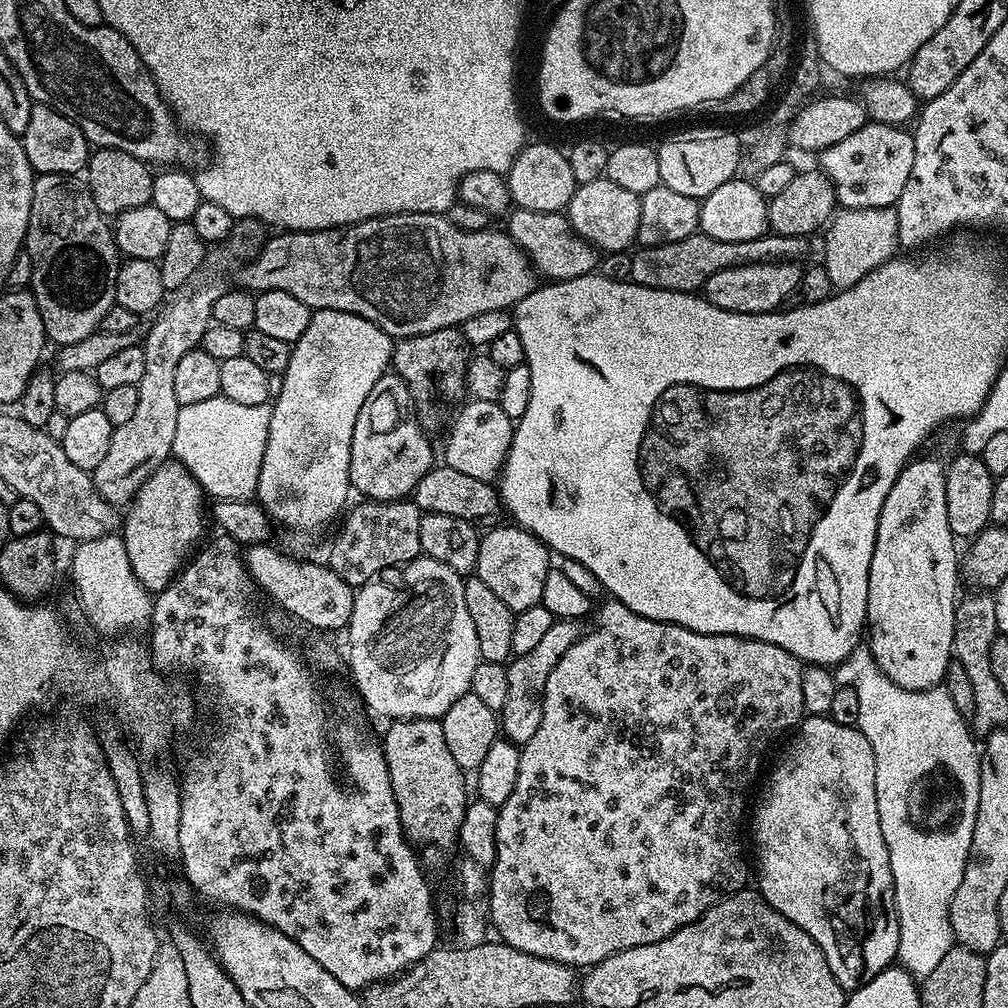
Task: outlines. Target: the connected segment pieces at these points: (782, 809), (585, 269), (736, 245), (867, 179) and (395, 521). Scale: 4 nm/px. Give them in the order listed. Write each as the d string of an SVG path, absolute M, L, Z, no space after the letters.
M821 714L821 716L805 715L804 719L800 721L798 727L795 729L792 738L793 740L788 744L788 749L784 752L784 757L780 760L780 765L768 776L768 785L765 786L764 793L761 794L760 801L756 804L756 813L753 816L751 813L750 816L750 824L752 820L752 840L756 843L754 880L760 883L758 885L760 896L771 908L778 910L778 914L790 918L790 922L794 922L794 926L806 930L810 934L810 938L814 938L814 942L818 942L822 954L826 954L826 962L830 966L830 974L834 974L838 986L842 986L845 990L855 990L863 986L866 982L870 982L870 978L882 974L882 970L893 967L896 960L896 951L898 950L898 938L900 937L900 927L898 926L898 918L896 917L896 903L894 902L894 890L892 889L892 875L890 874L890 854L886 850L886 838L882 838L882 822L878 822L878 794L876 793L876 783L874 782L874 750L870 746L870 742L866 742L866 734L862 734L859 728L855 726L842 726L838 722L834 722L831 716L827 714Z
M513 207L507 213L508 236L526 253L532 267L549 281L569 280L595 273L598 268L598 252L591 244L576 235L564 212L539 212Z
M697 234L690 238L682 238L682 242L666 242L662 246L649 248L640 246L632 252L631 283L654 290L696 294L703 289L707 280L718 274L718 270L743 264L796 262L801 259L799 256L807 254L808 243L809 241L803 236L765 234L750 242L718 242L718 238Z
M869 122L862 126L850 138L842 138L835 146L819 153L819 167L830 178L836 191L836 203L846 208L890 208L896 205L906 182L910 179L910 170L914 170L914 138L907 127L895 128L889 124Z
M365 499L357 508L349 507L343 517L344 525L328 548L326 563L347 584L367 584L387 568L399 569L421 555L418 538L418 522L422 515L420 508L411 499L381 500Z

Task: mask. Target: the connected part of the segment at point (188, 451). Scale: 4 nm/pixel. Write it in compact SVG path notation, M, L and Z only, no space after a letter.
M218 395L206 402L180 405L178 426L174 429L172 456L216 500L247 500L255 497L266 438L270 430L272 404L242 406Z

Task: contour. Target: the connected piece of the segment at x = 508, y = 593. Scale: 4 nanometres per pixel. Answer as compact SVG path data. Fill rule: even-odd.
M519 526L511 527L492 528L481 535L474 574L486 582L486 586L490 586L490 590L494 590L494 594L498 594L498 598L502 598L502 602L506 602L506 606L515 614L530 610L530 606L540 602L542 582L546 582L550 567L550 549L533 532Z

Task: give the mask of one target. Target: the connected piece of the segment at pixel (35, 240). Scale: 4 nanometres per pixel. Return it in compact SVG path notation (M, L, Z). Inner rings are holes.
M41 172L35 177L24 248L30 254L30 291L42 314L45 337L51 343L53 340L53 345L56 346L82 342L82 338L90 338L90 334L94 334L100 328L102 318L106 318L106 310L110 310L116 303L116 283L122 253L116 247L113 225L98 210L87 183L79 175L63 176Z

